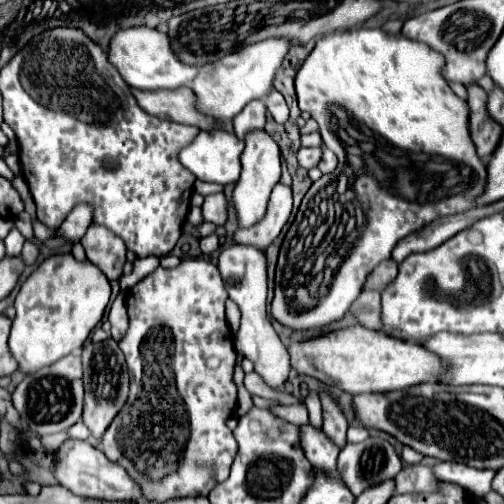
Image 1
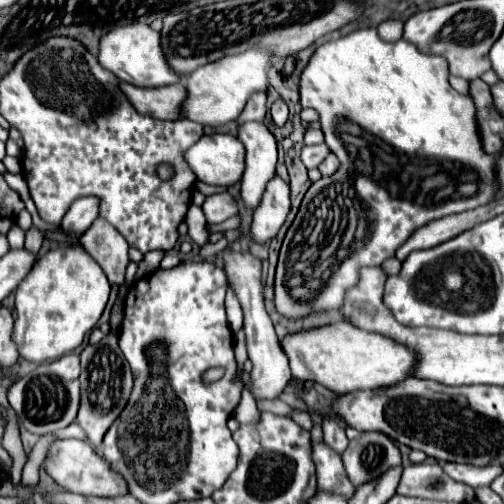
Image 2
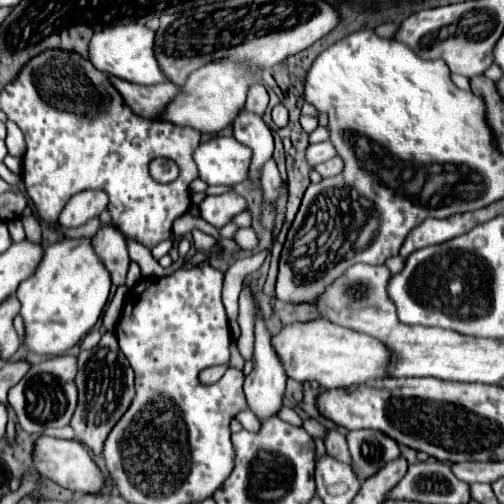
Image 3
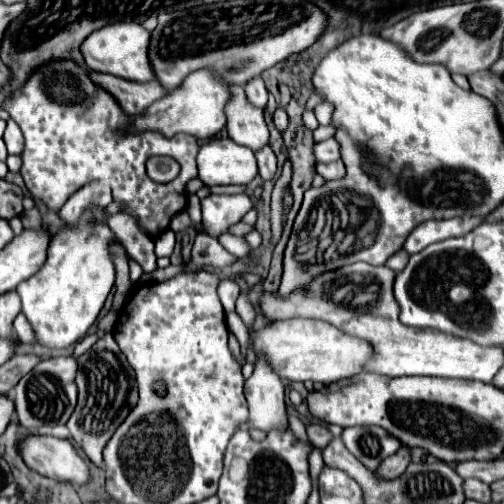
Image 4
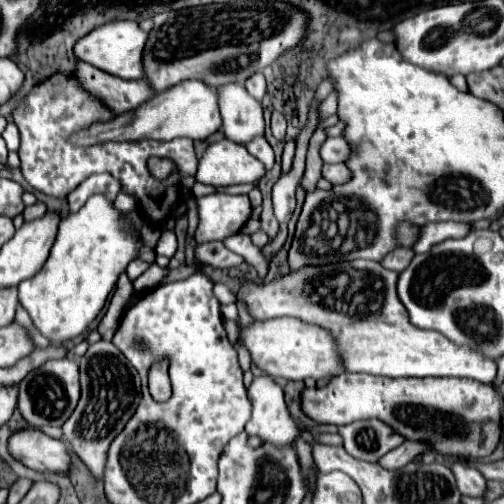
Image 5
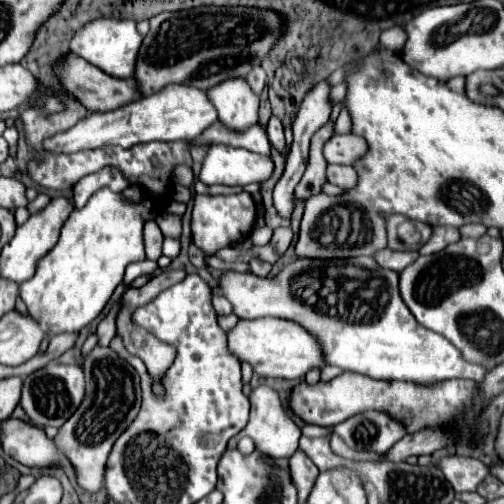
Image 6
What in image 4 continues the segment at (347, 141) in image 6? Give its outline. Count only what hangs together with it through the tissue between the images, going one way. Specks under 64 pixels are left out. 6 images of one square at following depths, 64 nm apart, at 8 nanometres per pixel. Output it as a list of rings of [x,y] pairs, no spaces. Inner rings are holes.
[[[334,138],[314,144],[314,156],[318,162],[334,162],[340,160],[340,144]]]

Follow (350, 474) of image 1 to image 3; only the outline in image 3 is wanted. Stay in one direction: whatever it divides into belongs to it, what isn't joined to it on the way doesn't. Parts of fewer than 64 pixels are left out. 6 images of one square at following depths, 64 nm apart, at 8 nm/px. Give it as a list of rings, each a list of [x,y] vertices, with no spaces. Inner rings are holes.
[[[352,430],[346,434],[346,442],[358,472],[358,480],[374,476],[388,460],[400,456],[398,442],[380,430]]]

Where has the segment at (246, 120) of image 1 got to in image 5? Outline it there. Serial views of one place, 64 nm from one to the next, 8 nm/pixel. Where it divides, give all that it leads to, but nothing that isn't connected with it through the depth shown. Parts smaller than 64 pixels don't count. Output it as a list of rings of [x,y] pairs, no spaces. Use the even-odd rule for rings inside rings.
[[[256,72],[252,74],[248,80],[246,80],[246,90],[250,96],[256,96],[256,100],[262,100],[264,94],[266,94],[266,80],[264,80],[264,74],[262,72]]]

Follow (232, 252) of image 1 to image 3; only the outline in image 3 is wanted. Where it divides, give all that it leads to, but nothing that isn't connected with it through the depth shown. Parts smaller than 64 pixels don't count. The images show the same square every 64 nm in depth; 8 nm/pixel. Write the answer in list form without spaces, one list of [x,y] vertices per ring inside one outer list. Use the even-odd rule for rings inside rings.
[[[258,312],[256,316],[256,346],[254,346],[254,370],[250,376],[246,376],[244,380],[244,394],[248,400],[248,408],[256,414],[256,418],[260,420],[260,424],[272,416],[276,416],[282,408],[282,396],[284,396],[284,388],[286,388],[286,374],[284,368],[276,356],[276,352],[272,350],[270,344],[270,332],[264,326],[262,314]]]

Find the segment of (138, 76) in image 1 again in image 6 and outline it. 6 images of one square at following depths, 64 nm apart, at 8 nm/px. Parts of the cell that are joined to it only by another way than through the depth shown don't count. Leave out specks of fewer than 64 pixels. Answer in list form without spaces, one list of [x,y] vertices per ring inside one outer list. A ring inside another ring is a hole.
[[[92,20],[92,24],[80,28],[70,42],[70,50],[116,78],[132,78],[136,54],[142,44],[142,36],[136,30],[134,20]]]

